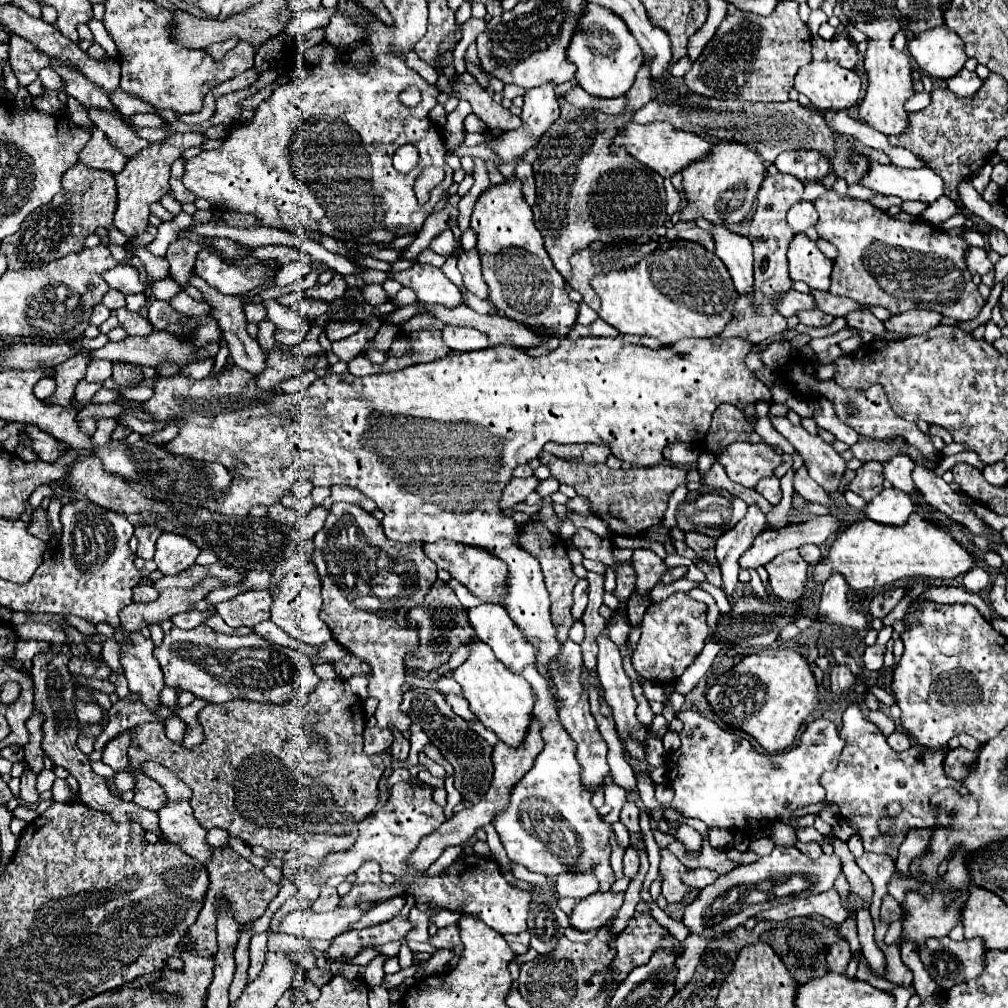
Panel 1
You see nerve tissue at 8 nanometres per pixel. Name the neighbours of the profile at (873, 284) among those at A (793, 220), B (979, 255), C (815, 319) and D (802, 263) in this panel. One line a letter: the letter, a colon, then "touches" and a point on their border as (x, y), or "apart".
A: touches (816, 213)
B: touches (966, 262)
C: apart
D: touches (830, 276)

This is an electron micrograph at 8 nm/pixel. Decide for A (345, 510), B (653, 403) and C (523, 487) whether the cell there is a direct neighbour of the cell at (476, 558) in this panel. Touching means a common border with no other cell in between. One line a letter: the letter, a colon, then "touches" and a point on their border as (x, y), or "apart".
A: touches (429, 557)
B: touches (483, 550)
C: apart

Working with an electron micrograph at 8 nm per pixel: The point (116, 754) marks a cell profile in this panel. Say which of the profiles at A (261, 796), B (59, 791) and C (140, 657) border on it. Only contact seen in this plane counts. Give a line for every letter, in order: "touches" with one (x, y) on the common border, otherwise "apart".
A: touches (128, 748)
B: apart
C: apart

